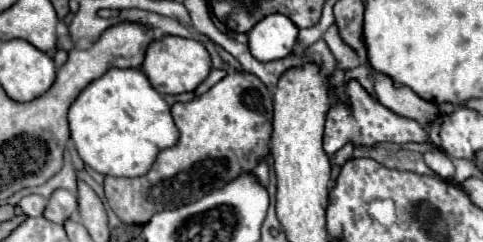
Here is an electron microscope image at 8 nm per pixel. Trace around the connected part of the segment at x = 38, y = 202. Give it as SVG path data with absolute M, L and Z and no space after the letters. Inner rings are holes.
M29 194L29 196L21 198L21 202L19 202L23 214L27 214L27 216L43 216L45 204L47 204L47 200L39 194Z

